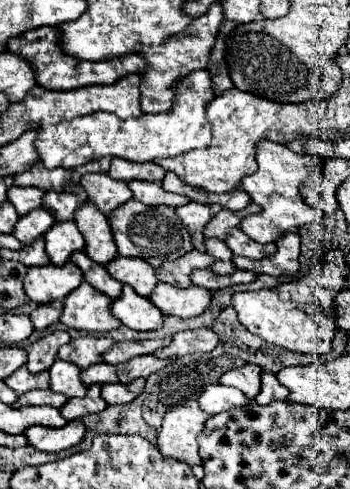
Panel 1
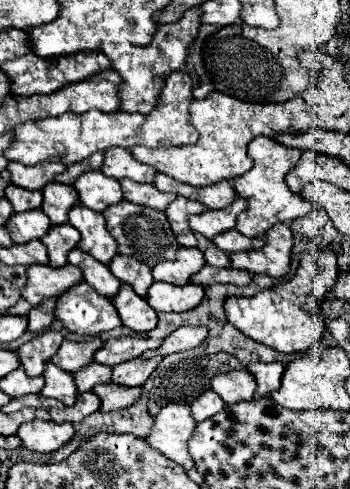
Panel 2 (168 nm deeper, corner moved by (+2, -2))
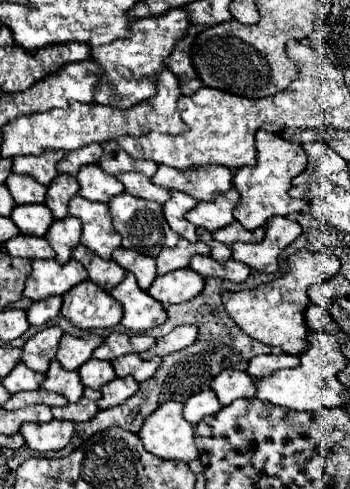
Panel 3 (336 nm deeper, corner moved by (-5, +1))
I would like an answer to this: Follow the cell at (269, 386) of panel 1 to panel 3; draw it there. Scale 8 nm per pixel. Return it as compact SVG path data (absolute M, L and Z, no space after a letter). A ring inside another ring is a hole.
M261 354L261 356L255 356L249 362L247 372L251 376L255 376L255 378L265 378L265 376L271 376L275 370L295 368L295 366L299 366L299 356L291 356L291 354Z

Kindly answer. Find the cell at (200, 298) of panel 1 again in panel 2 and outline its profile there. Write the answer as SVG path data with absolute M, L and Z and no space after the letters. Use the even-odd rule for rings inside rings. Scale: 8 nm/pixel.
M152 283L148 289L148 303L158 313L184 313L194 309L204 297L204 287L200 285L168 285L168 283Z

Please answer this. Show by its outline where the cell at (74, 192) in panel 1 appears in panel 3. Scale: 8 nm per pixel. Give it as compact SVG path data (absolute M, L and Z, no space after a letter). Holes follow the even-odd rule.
M57 174L55 180L49 184L45 204L49 206L49 210L53 212L53 216L57 220L61 220L69 214L67 204L73 196L77 196L77 190L79 190L79 184L77 184L75 176L67 176L67 174Z

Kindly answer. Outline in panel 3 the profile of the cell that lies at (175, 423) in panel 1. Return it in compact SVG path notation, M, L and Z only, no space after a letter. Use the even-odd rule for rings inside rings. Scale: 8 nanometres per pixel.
M163 402L141 426L137 434L147 448L147 452L159 458L191 462L199 458L193 440L193 426L183 420L181 402Z

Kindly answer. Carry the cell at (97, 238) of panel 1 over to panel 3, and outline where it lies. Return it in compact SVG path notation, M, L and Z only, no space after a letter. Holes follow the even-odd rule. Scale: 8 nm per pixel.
M75 196L69 202L69 214L83 222L81 242L91 248L95 254L105 260L111 258L111 252L121 246L121 236L115 232L111 224L111 214L107 204L89 202L81 196Z

